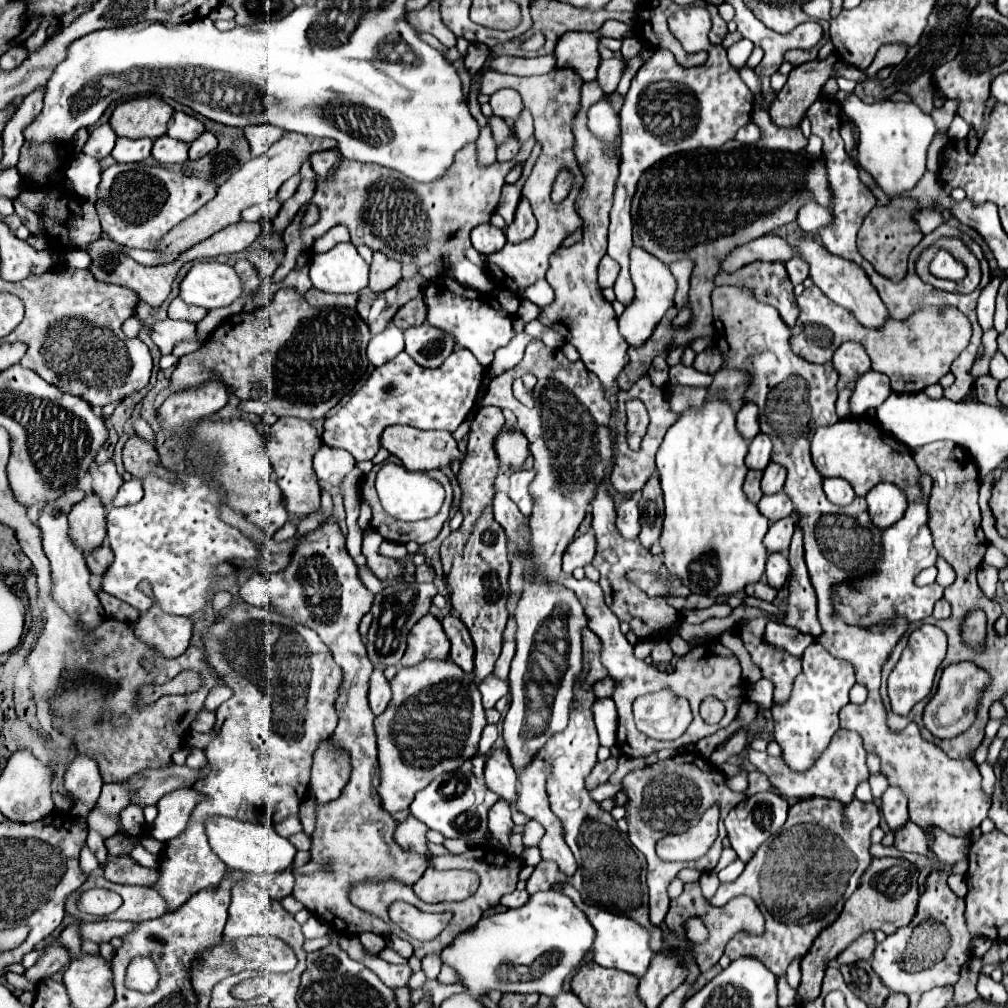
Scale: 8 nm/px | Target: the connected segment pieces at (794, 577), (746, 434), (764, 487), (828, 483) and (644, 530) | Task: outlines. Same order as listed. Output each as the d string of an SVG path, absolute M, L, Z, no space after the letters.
M799 528L795 530L789 546L789 564L791 564L789 602L785 608L783 624L817 638L821 634L821 624L817 620L817 598L809 582L809 574L803 558L803 534Z
M745 404L737 412L737 430L745 440L753 440L759 434L759 408L755 404Z
M771 462L765 470L763 470L763 478L761 478L761 492L763 494L775 494L783 490L787 472L783 470L783 466Z
M825 478L823 480L823 490L825 490L827 498L837 506L849 506L855 500L853 488L843 478Z
M651 476L647 484L643 486L639 510L643 512L639 540L645 548L651 548L653 542L659 540L661 524L663 524L663 492L661 492L657 476Z

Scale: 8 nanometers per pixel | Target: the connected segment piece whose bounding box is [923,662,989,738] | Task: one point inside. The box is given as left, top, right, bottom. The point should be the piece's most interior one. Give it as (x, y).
(953, 717)

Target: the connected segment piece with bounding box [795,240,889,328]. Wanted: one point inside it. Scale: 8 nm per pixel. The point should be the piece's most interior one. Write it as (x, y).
(844, 282)

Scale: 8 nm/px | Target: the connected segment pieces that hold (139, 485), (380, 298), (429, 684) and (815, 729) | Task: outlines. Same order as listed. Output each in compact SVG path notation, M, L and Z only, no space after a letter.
M131 478L129 482L123 482L119 488L113 506L127 506L127 504L137 504L143 498L143 482L139 478Z
M411 278L405 282L399 282L395 288L373 294L371 290L359 292L359 304L357 314L363 318L363 322L369 326L371 334L379 334L395 316L395 312L409 300L419 296L419 290L423 290L423 278Z
M427 658L411 668L399 668L395 678L389 682L393 698L387 710L375 718L375 734L379 746L379 764L381 764L381 786L379 796L391 814L407 810L415 794L427 786L435 776L459 768L465 760L473 758L481 732L487 724L485 710L481 706L481 692L477 684L463 672L451 658Z
M811 644L805 654L801 656L803 662L803 670L797 676L795 684L793 684L793 692L791 698L785 704L775 704L773 706L773 720L775 720L775 742L781 746L783 752L783 760L785 764L795 770L795 772L805 772L809 770L815 760L821 756L821 752L827 748L827 744L831 742L831 736L839 730L839 710L849 704L849 690L855 684L855 668L841 658L833 658L823 646L819 644Z

